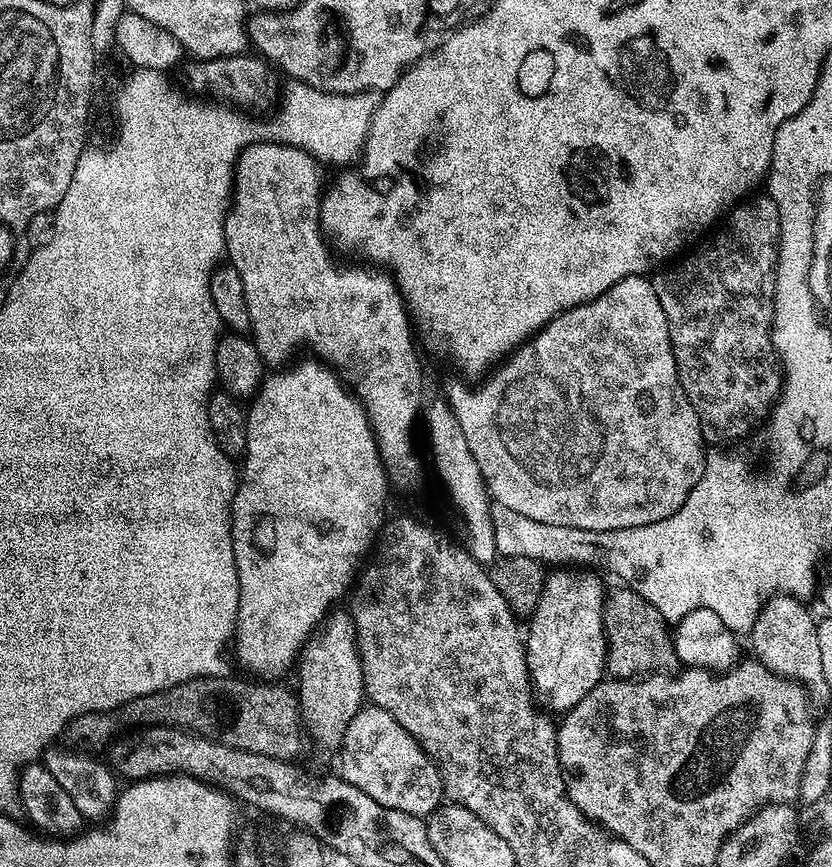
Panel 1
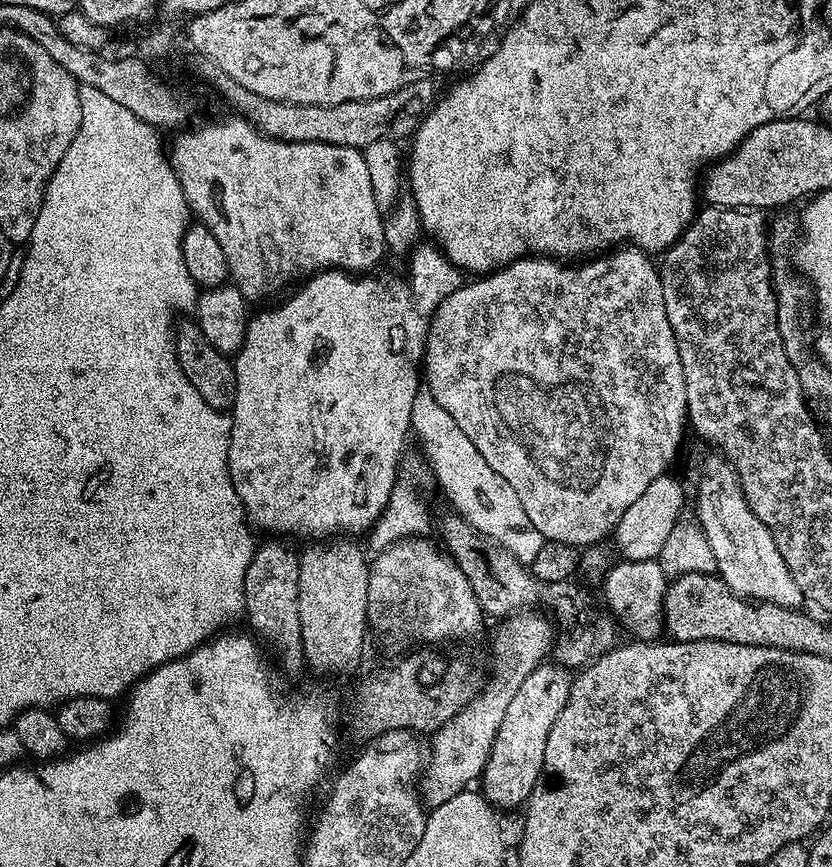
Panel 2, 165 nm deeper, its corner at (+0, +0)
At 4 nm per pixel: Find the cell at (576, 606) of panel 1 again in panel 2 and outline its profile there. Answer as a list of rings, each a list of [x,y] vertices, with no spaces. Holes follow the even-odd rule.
[[[555,663],[539,664],[526,682],[518,686],[518,694],[506,706],[502,726],[496,732],[490,758],[482,775],[482,795],[493,808],[516,808],[527,805],[536,785],[541,783],[546,754],[546,738],[562,710],[568,705],[568,695],[572,689],[573,677],[569,669]]]

